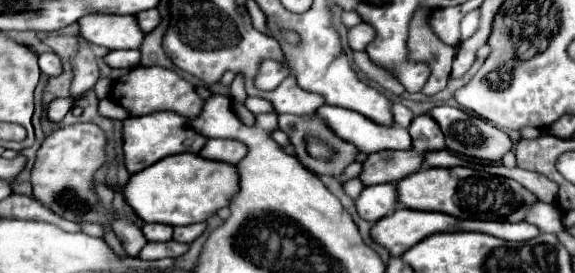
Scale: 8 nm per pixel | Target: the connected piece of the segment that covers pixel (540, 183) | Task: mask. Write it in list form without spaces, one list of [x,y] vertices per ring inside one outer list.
[[[486,165],[484,167],[488,173],[494,175],[502,175],[502,177],[510,177],[516,179],[520,185],[524,185],[526,189],[534,193],[538,200],[545,203],[553,202],[553,197],[556,197],[558,185],[547,177],[532,171],[524,171],[518,167],[504,167],[504,165]]]

